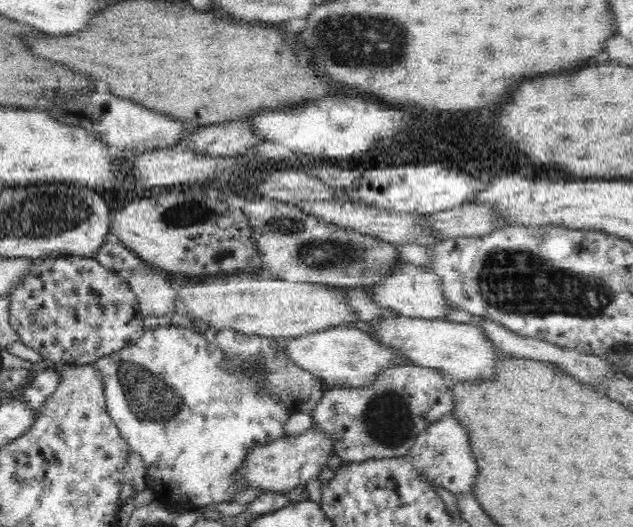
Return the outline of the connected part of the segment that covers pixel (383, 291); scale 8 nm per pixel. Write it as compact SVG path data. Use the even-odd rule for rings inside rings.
M412 263L396 265L395 275L378 283L369 295L376 305L391 309L404 317L444 320L446 315L456 311L454 302L444 294L442 276Z

